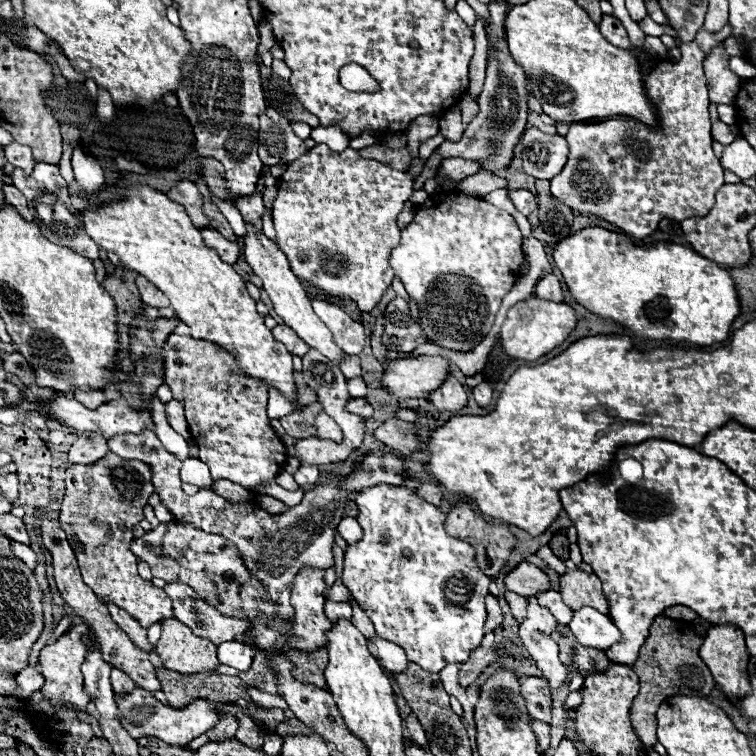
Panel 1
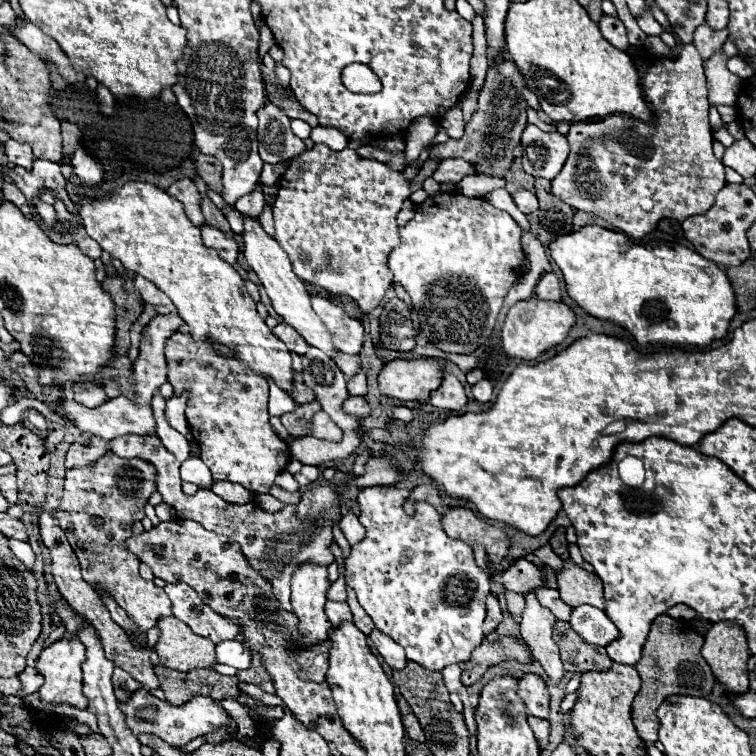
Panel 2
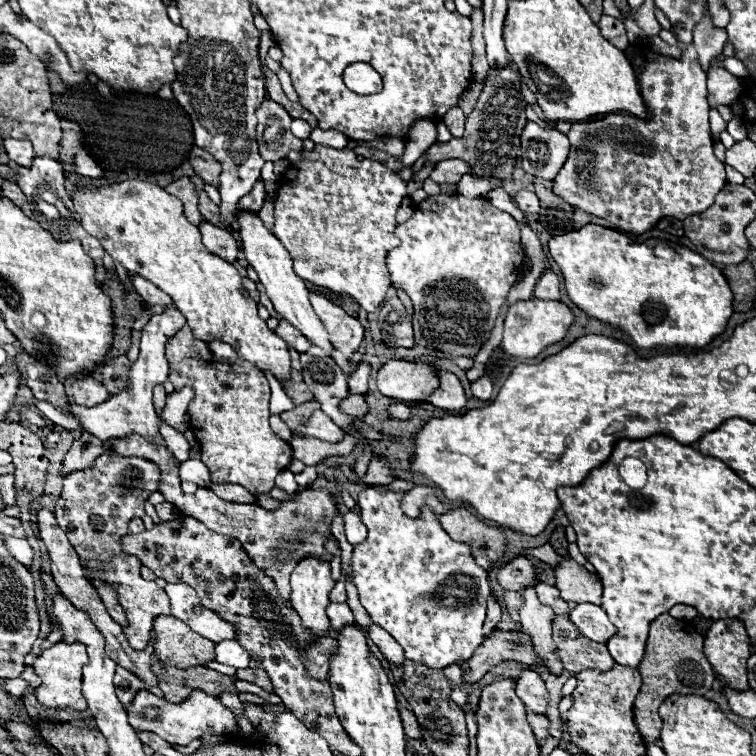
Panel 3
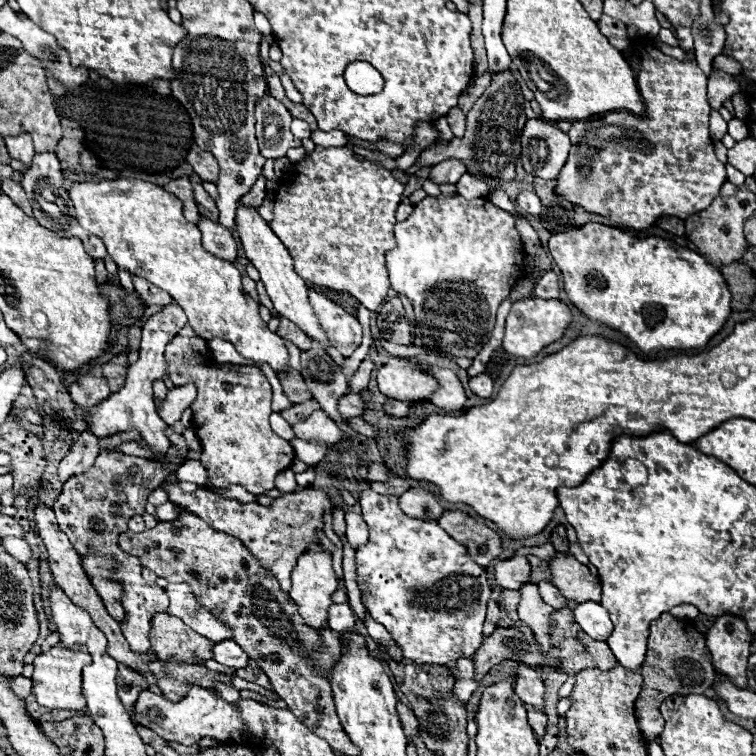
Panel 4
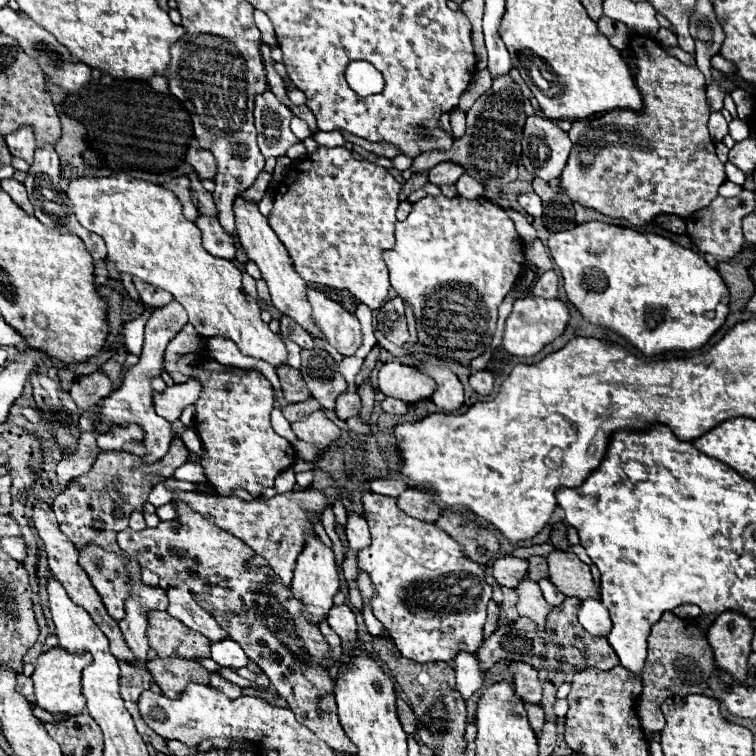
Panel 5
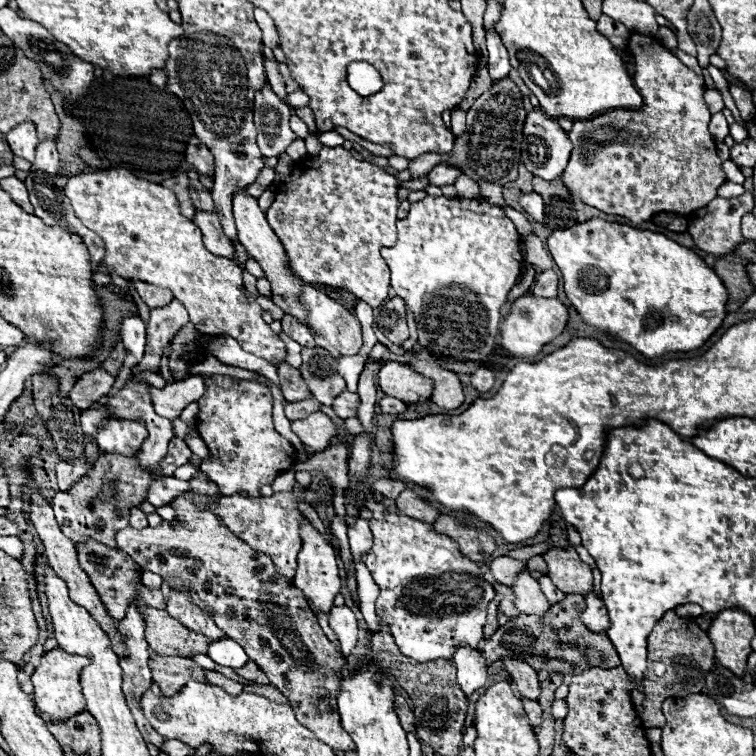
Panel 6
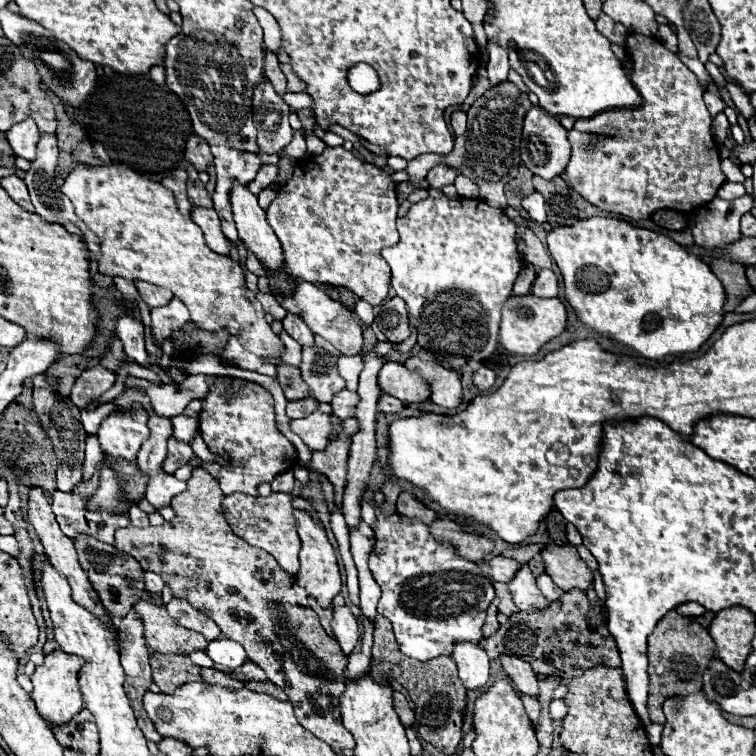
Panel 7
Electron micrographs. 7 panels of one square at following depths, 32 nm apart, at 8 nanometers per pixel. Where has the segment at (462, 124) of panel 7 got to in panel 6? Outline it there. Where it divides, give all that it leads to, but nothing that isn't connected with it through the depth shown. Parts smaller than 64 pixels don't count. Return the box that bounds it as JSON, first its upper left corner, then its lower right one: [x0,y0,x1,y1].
[450,110,466,136]

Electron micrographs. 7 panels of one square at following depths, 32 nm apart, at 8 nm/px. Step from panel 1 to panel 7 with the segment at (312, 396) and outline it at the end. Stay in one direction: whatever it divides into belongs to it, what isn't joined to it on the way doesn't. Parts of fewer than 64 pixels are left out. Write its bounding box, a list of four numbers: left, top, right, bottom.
[278,364,310,402]

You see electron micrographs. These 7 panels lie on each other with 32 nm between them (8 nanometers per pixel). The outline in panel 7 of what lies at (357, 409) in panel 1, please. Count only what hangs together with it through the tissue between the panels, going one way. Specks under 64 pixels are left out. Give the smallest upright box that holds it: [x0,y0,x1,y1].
[332,390,360,420]

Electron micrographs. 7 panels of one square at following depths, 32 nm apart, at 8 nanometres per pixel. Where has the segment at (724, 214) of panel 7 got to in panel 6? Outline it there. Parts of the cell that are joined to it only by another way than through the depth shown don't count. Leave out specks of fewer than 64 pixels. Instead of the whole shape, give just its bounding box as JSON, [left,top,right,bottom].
[688,192,754,258]

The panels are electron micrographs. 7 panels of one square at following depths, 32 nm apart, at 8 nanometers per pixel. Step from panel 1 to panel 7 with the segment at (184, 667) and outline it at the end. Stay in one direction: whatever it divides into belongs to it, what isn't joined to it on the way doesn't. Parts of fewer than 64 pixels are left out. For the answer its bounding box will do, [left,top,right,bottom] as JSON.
[134,600,208,656]

